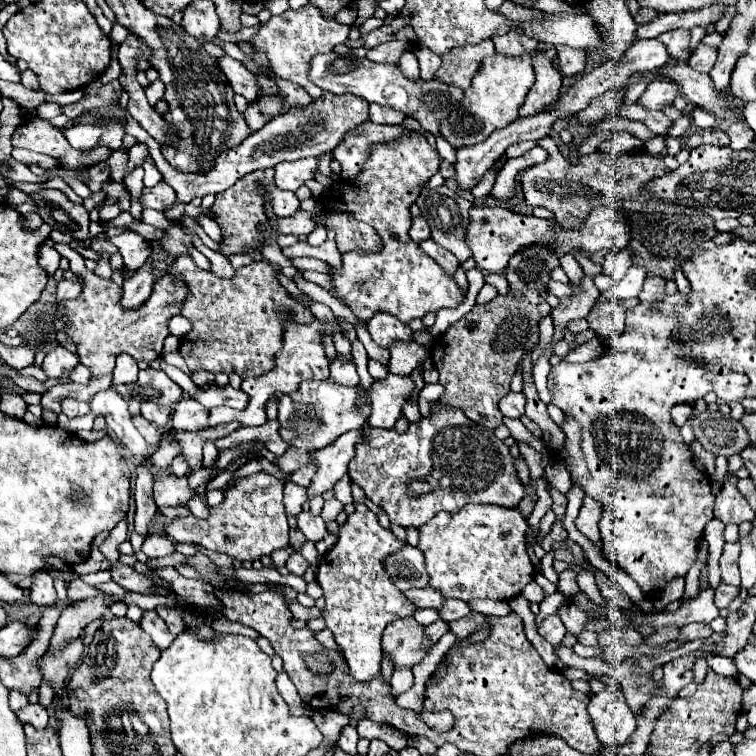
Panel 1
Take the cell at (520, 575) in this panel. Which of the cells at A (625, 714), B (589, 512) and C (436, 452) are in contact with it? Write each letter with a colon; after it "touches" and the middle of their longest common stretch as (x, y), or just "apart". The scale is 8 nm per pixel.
A: apart
B: apart
C: touches (464, 507)

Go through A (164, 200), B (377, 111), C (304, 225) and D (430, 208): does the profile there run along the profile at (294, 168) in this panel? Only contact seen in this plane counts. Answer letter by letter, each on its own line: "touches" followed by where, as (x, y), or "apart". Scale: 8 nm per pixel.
A: apart
B: apart
C: apart
D: apart

